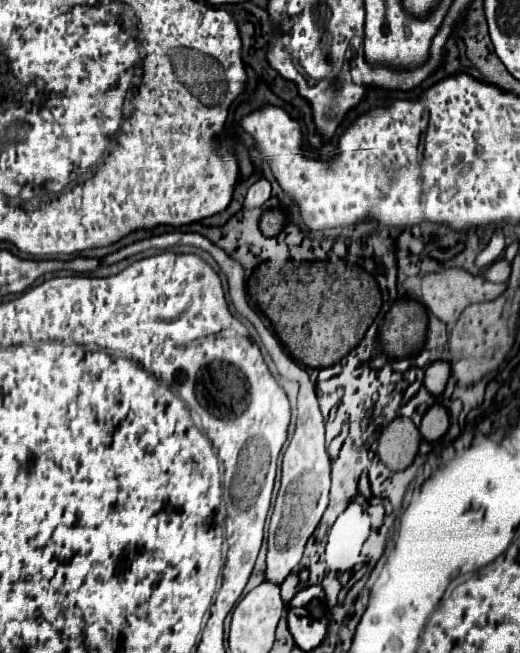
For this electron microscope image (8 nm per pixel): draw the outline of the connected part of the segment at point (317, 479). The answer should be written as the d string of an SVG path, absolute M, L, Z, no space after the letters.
M168 233L168 239L172 239L170 245L192 245L192 247L200 247L204 251L208 251L216 263L220 265L220 271L226 275L228 279L228 287L230 287L230 299L236 307L236 311L246 317L258 331L266 351L270 353L278 373L282 379L288 381L298 381L300 391L298 391L298 419L296 419L296 429L294 429L294 437L284 453L284 461L282 461L282 487L280 487L274 504L273 514L270 519L268 529L268 559L266 559L266 579L274 581L274 583L282 583L286 579L286 575L300 563L304 545L308 541L308 537L314 533L314 529L318 527L326 505L328 505L328 489L330 489L330 457L326 453L324 447L324 417L318 409L318 401L316 401L316 391L314 391L314 383L308 379L306 369L296 363L280 345L280 341L266 329L266 325L262 323L262 319L254 313L254 309L248 305L246 299L246 289L244 289L244 271L242 265L236 263L234 259L230 259L220 247L216 247L214 243L210 243L204 235L200 233Z

